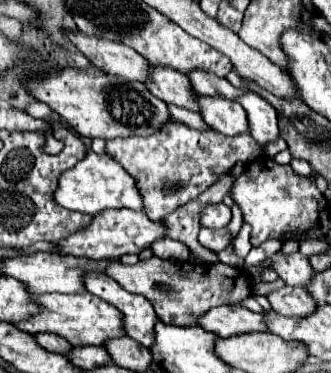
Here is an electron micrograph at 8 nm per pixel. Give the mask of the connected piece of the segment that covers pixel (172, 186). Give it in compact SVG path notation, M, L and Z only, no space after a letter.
M168 120L162 130L148 138L128 136L106 142L106 154L122 164L136 180L136 188L144 202L142 210L152 222L162 220L166 214L194 200L236 162L252 162L260 152L260 144L250 134L224 136L214 130L194 130L176 120Z

